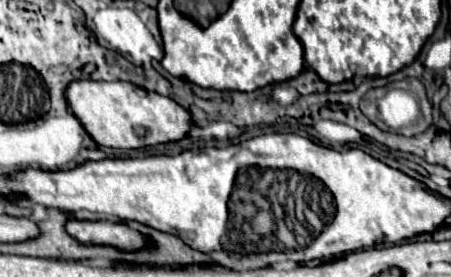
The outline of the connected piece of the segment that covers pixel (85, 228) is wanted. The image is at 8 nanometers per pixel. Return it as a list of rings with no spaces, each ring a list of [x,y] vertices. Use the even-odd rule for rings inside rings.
[[[71,219],[67,223],[67,233],[73,235],[77,241],[89,245],[115,245],[119,249],[139,249],[145,245],[145,237],[125,223],[115,221],[79,221]]]

